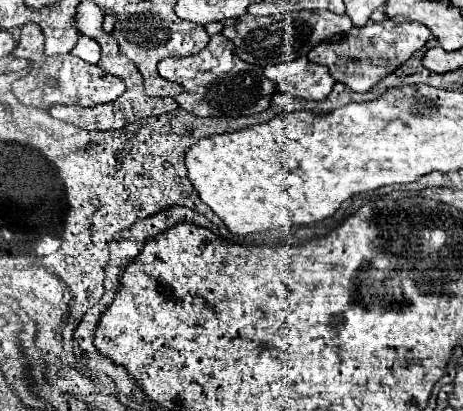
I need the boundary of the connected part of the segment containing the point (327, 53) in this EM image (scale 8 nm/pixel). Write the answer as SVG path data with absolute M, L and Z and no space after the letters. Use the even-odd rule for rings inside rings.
M394 21L384 23L368 23L364 27L352 27L344 35L336 35L330 41L324 41L308 53L308 59L312 63L326 65L332 73L332 77L344 85L348 85L352 91L366 93L372 89L382 77L392 73L398 65L402 65L414 51L422 49L422 45L428 41L430 31L426 25L420 23L404 23L396 25Z

